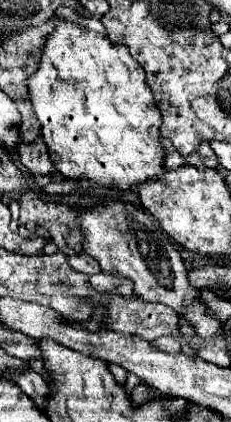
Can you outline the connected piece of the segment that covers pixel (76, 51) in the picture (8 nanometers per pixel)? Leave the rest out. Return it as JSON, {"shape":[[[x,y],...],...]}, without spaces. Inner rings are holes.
{"shape":[[[62,21],[52,35],[48,35],[46,45],[44,45],[44,53],[42,53],[42,63],[40,69],[32,75],[32,79],[28,79],[28,91],[32,95],[32,105],[34,111],[42,123],[42,139],[50,151],[50,159],[54,163],[54,167],[66,177],[66,179],[74,179],[78,181],[78,189],[80,193],[88,193],[88,195],[98,195],[102,193],[102,189],[118,189],[118,191],[130,191],[140,187],[146,181],[154,181],[160,179],[164,173],[164,159],[166,159],[166,149],[162,145],[162,137],[160,137],[160,111],[154,103],[152,91],[150,87],[144,83],[144,69],[128,55],[128,47],[112,47],[110,39],[94,33],[94,31],[84,31],[84,27],[78,27],[74,23],[66,23]]]}

